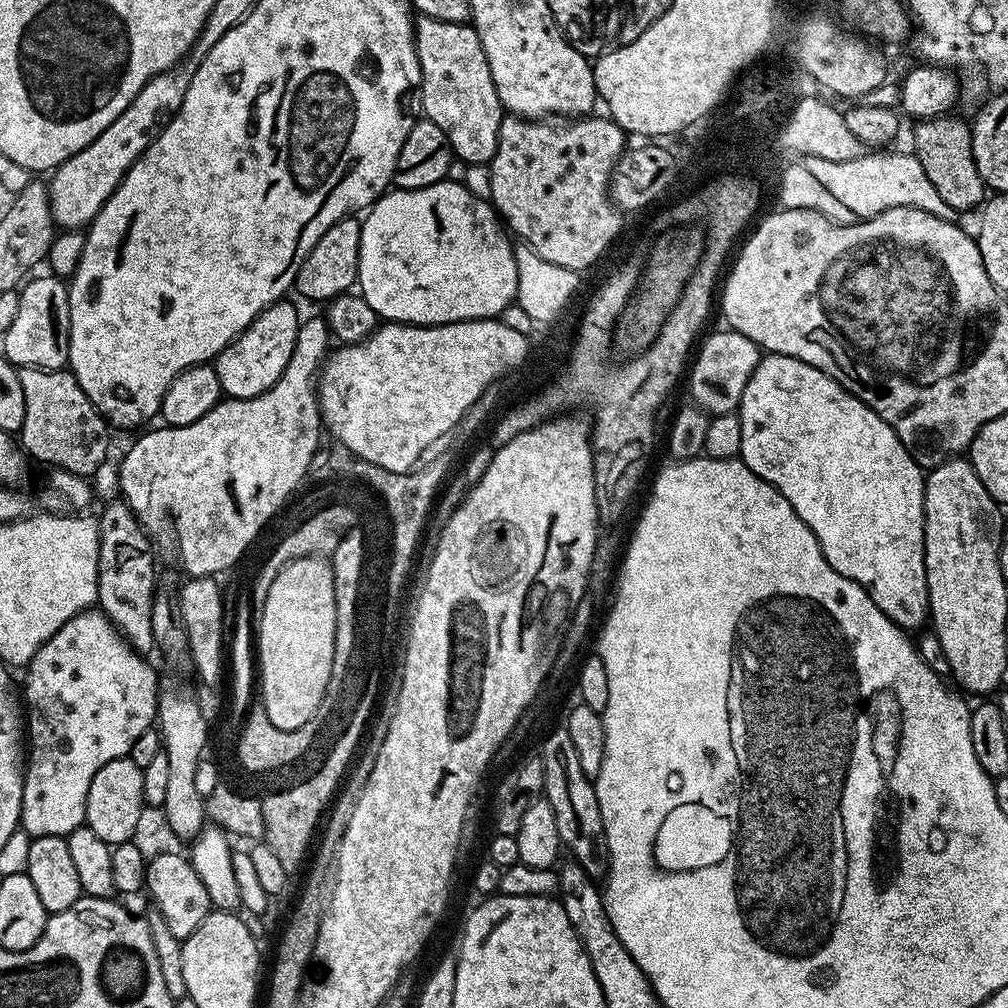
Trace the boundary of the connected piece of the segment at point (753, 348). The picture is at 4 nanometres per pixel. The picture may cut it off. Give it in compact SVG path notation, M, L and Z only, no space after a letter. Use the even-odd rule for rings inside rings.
M731 330L723 331L712 333L709 331L699 341L690 364L690 375L687 377L688 388L692 391L691 399L699 408L703 408L709 417L721 416L739 409L742 394L762 355L759 346L750 342L746 334L738 334ZM691 372L692 377L690 377Z

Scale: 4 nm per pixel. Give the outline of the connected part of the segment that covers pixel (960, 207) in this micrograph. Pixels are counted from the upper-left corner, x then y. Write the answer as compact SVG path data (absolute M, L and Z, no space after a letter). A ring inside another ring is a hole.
M945 114L931 120L922 120L912 132L912 144L916 147L916 156L920 159L919 171L934 182L934 190L942 197L942 202L958 214L964 214L971 208L979 209L986 199L986 185L976 169L974 150L972 149L972 130L967 123L951 120Z

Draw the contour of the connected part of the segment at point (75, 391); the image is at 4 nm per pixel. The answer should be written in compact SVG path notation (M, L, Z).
M21 368L19 373L22 394L26 394L26 418L20 427L18 440L25 453L33 461L41 460L42 463L52 468L61 468L70 474L92 478L92 475L103 466L104 459L108 456L108 432L110 433L108 421L90 402L90 398L86 398L82 386L78 386L76 376L71 370L51 372L45 368Z

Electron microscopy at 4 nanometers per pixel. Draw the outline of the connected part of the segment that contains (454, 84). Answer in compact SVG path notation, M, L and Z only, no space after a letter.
M420 16L414 24L420 63L420 107L423 115L446 134L455 159L465 164L491 164L498 130L506 110L500 104L482 42L471 23L455 24Z

